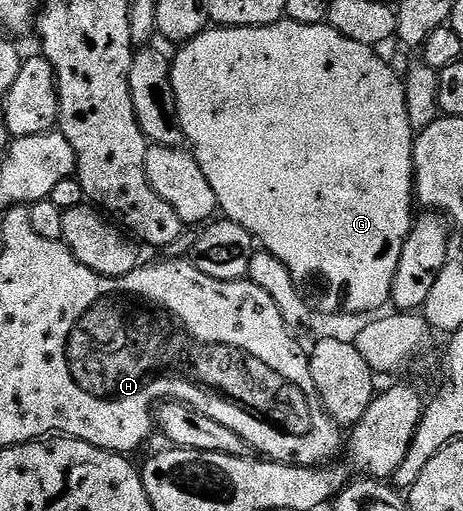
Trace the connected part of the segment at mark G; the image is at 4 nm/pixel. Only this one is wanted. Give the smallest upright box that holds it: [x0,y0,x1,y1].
[169,19,415,315]

